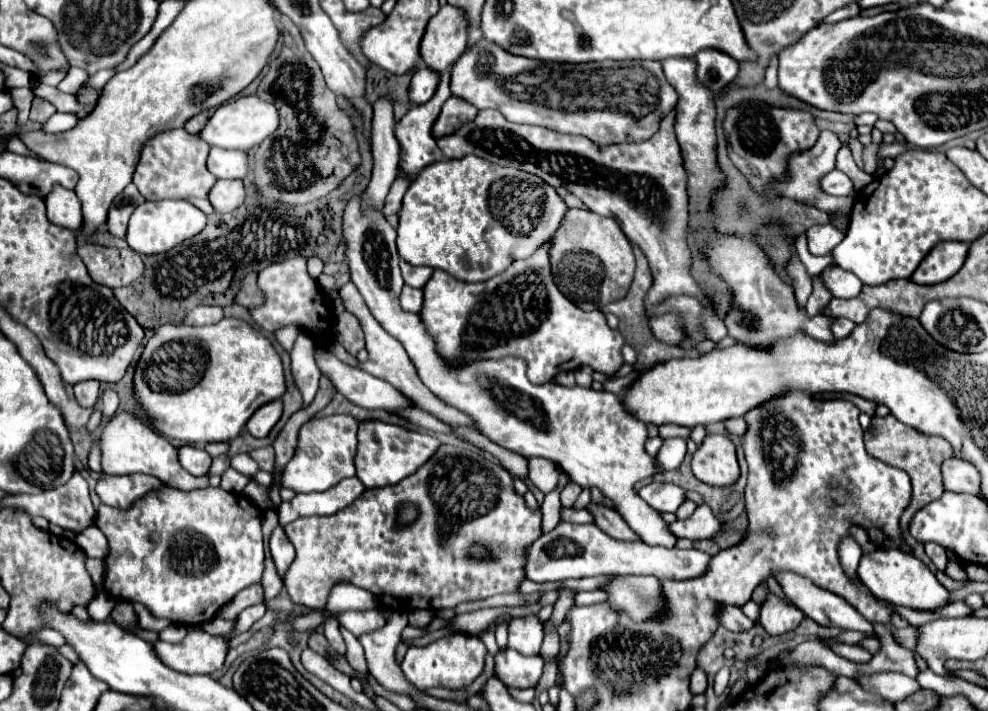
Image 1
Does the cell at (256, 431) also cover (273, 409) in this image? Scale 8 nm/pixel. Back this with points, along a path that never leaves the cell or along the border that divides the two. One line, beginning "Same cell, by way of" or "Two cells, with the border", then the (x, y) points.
Same cell, by way of (254, 425)

